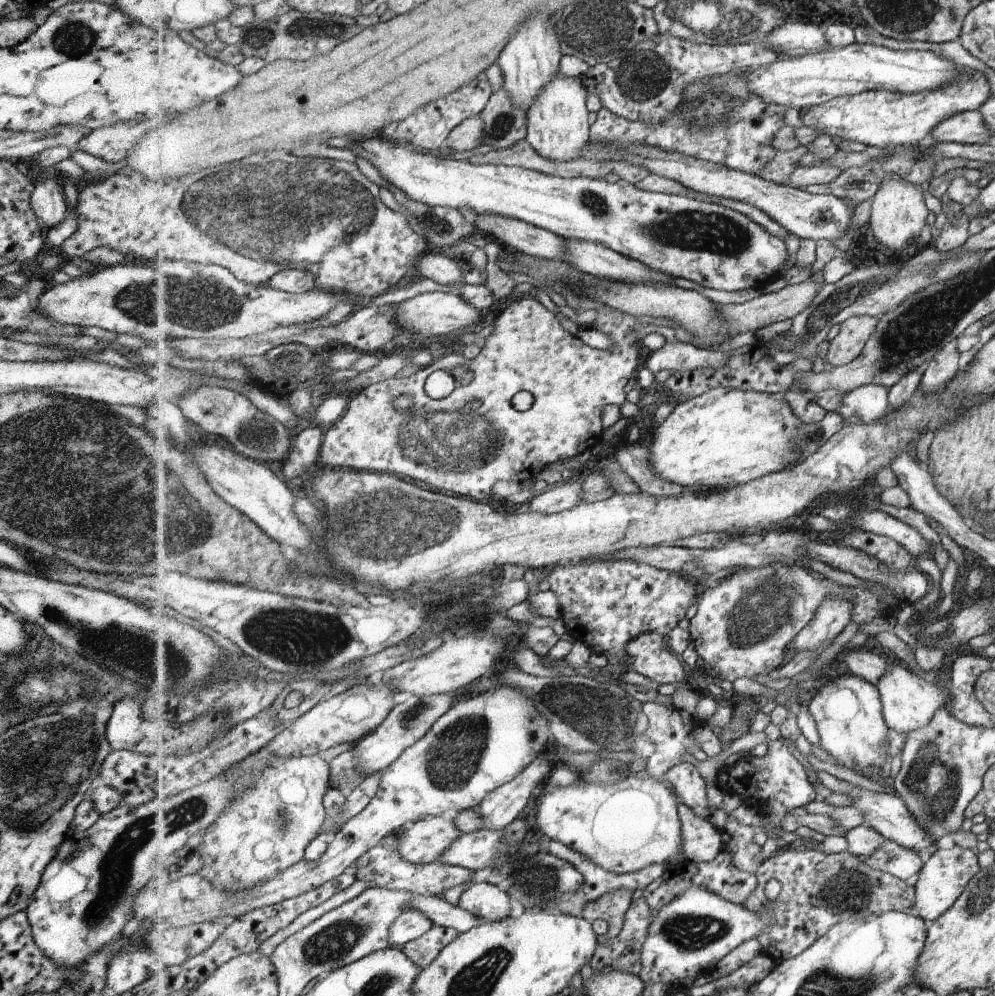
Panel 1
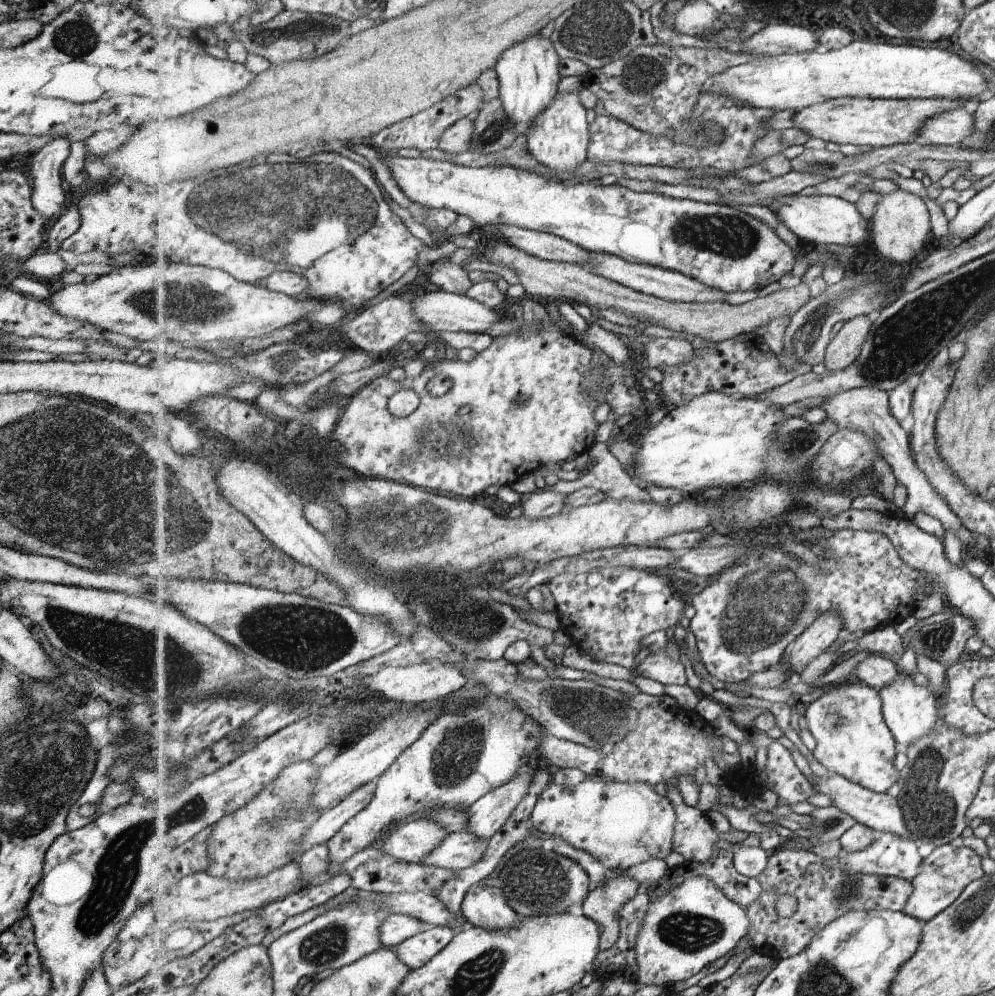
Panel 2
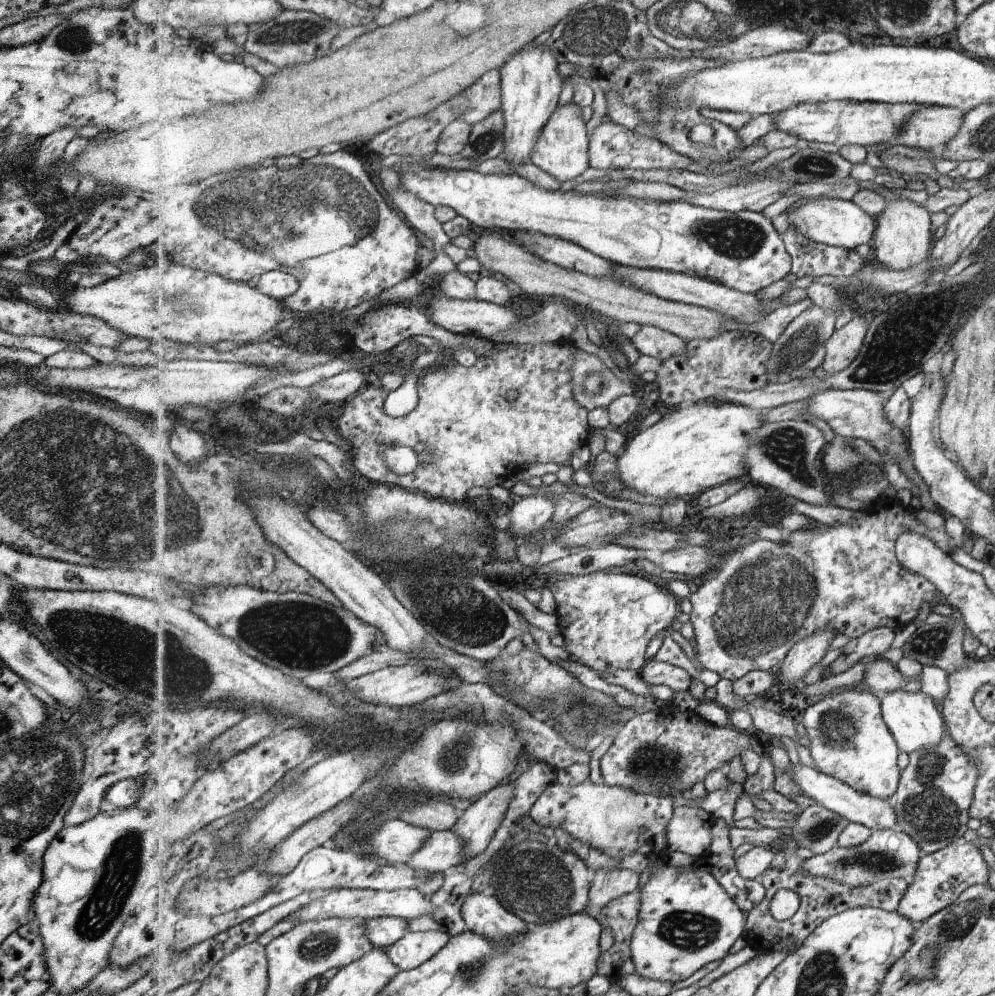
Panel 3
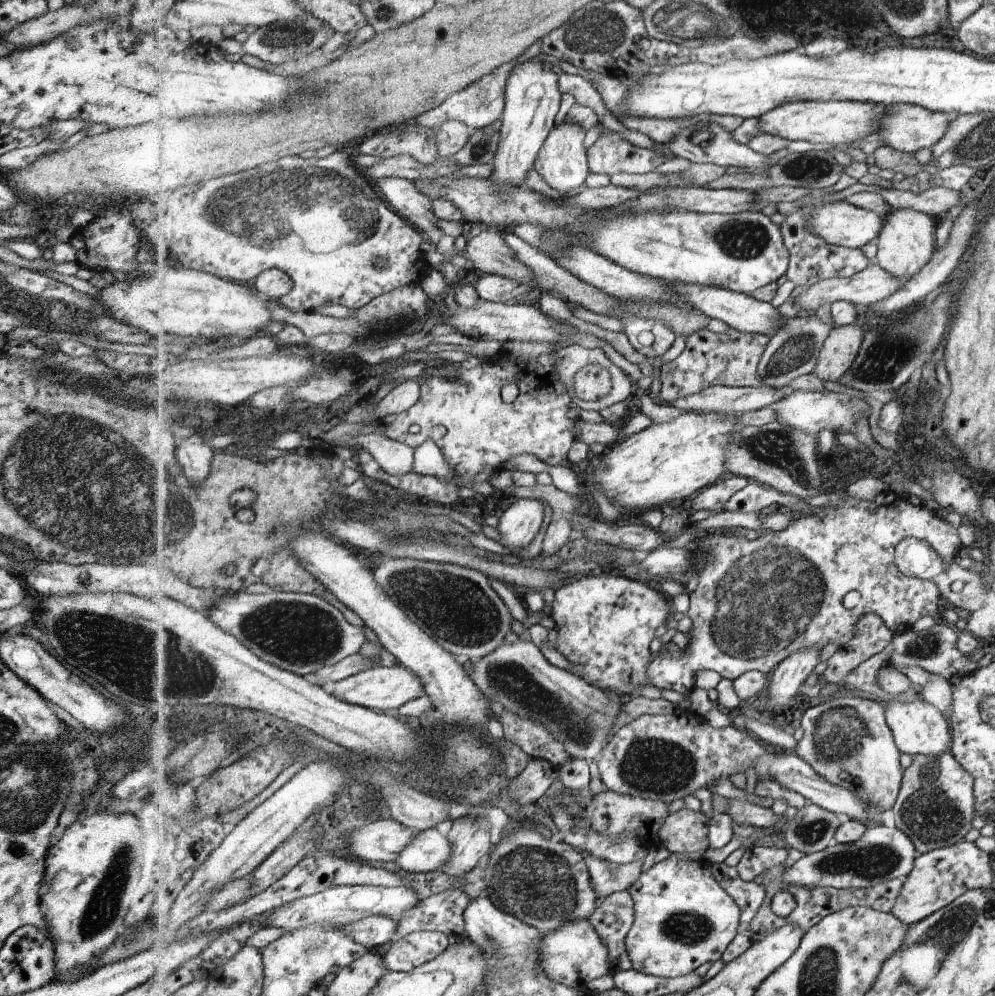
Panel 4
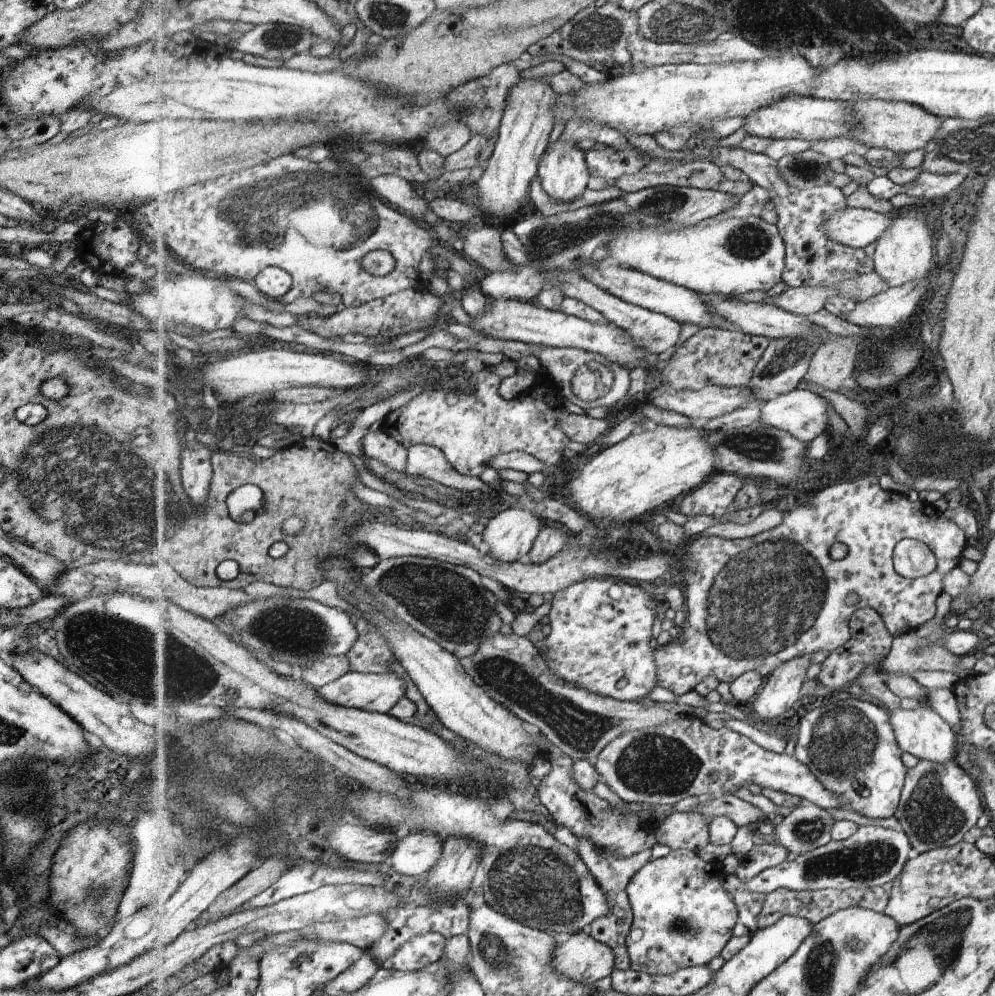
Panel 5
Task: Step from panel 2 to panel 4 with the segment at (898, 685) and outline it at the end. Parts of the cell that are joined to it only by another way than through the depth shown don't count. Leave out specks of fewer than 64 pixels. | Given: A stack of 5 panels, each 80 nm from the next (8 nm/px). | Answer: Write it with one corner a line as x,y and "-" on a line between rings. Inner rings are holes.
923,697
911,702
901,699
891,699
885,702
886,719
894,732
899,750
916,757
917,755
939,756
952,748
952,730
947,716
935,705
927,702

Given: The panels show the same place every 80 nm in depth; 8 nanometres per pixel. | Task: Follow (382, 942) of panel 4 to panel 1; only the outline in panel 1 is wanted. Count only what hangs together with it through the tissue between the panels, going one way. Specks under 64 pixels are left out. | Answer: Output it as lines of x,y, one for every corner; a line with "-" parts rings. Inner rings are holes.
411,909
403,913
390,928
392,946
402,948
408,942
427,934
434,926
434,922
424,912

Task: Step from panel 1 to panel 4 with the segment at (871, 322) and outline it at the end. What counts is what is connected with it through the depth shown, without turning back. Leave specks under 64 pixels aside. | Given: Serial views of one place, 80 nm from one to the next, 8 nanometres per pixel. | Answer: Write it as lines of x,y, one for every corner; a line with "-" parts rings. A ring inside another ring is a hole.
861,321
833,329
825,341
813,374
820,380
839,382
855,362
865,330

